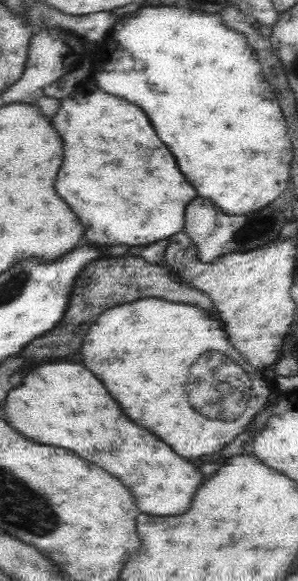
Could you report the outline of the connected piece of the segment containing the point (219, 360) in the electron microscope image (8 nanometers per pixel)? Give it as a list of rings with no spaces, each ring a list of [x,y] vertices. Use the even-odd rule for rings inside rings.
[[[153,297],[101,313],[85,337],[81,355],[85,367],[105,383],[125,415],[153,431],[185,459],[221,451],[253,422],[273,390],[263,371],[249,364],[227,341],[217,319],[209,319],[193,305]],[[185,393],[197,413],[189,401],[183,401]]]

